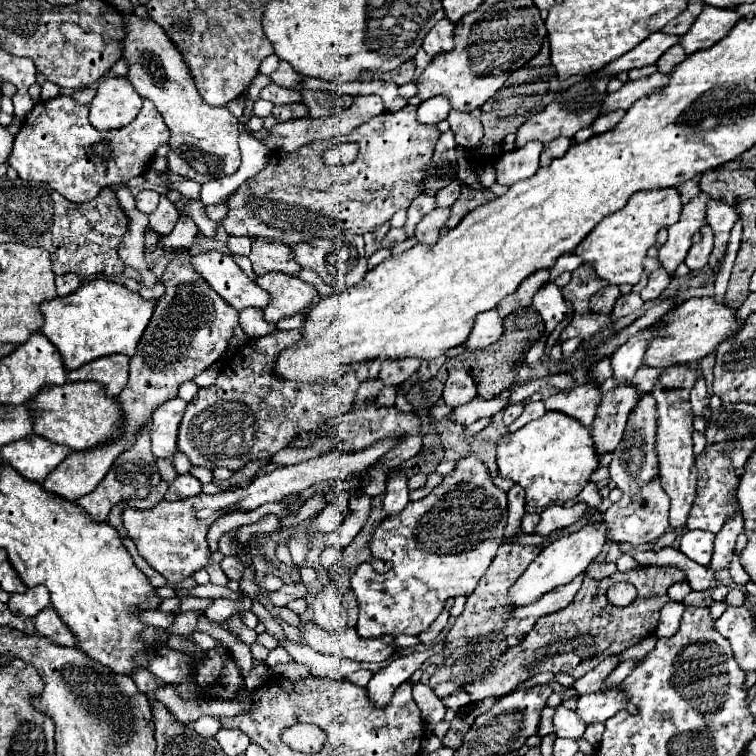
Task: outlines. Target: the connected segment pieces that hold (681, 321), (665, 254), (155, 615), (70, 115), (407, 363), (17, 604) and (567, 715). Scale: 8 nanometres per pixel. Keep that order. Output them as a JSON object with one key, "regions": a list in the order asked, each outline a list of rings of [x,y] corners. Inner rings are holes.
{"regions":[[[[688,298],[678,308],[668,312],[662,318],[662,324],[654,330],[654,338],[648,342],[644,354],[644,366],[652,368],[668,368],[676,364],[690,364],[708,356],[720,342],[736,334],[740,322],[736,312],[726,308],[724,304],[716,304],[714,298]]],[[[700,192],[696,198],[692,198],[684,210],[680,220],[668,228],[668,242],[660,246],[660,262],[668,270],[668,274],[674,274],[676,266],[684,262],[690,246],[692,236],[706,224],[706,198],[708,194]]],[[[154,610],[154,612],[144,612],[144,616],[140,616],[144,622],[152,624],[154,628],[162,628],[162,630],[168,630],[174,622],[174,616],[172,614],[164,614],[160,610]]],[[[56,96],[52,100],[36,102],[14,140],[8,164],[22,180],[50,184],[70,202],[90,202],[102,188],[114,188],[140,176],[152,162],[156,148],[170,138],[162,114],[150,100],[144,100],[136,120],[120,130],[100,132],[90,126],[88,114],[89,106],[78,104],[72,96]]],[[[404,358],[404,360],[386,360],[380,368],[380,380],[384,386],[398,388],[410,380],[410,376],[420,368],[418,358]]],[[[36,586],[24,594],[12,594],[8,606],[20,618],[34,618],[42,608],[50,606],[50,592],[44,586]]],[[[558,706],[556,708],[556,716],[554,716],[554,732],[560,738],[572,738],[572,740],[580,740],[586,732],[588,724],[582,722],[574,710],[566,708],[566,706]]]]}

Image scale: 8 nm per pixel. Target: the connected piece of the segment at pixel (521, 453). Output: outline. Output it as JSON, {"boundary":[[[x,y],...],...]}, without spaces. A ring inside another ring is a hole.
{"boundary":[[[546,412],[542,418],[528,422],[514,434],[498,440],[496,462],[502,478],[510,478],[526,492],[526,504],[532,508],[546,508],[556,500],[574,500],[586,486],[590,474],[600,466],[594,452],[590,432],[566,414]]]}

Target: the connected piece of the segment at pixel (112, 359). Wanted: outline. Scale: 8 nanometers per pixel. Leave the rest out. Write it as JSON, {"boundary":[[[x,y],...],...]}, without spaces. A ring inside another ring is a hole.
{"boundary":[[[124,354],[102,356],[102,358],[96,358],[96,360],[84,364],[78,370],[72,370],[68,378],[72,382],[96,380],[96,382],[106,386],[106,394],[110,398],[116,398],[128,382],[128,360],[130,358]]]}

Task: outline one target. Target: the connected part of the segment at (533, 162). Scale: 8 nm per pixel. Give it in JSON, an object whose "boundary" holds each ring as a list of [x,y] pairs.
{"boundary":[[[528,142],[520,150],[506,152],[496,164],[496,172],[498,172],[496,174],[496,182],[512,186],[518,180],[530,178],[540,168],[538,166],[540,152],[542,152],[542,144],[540,142]]]}

